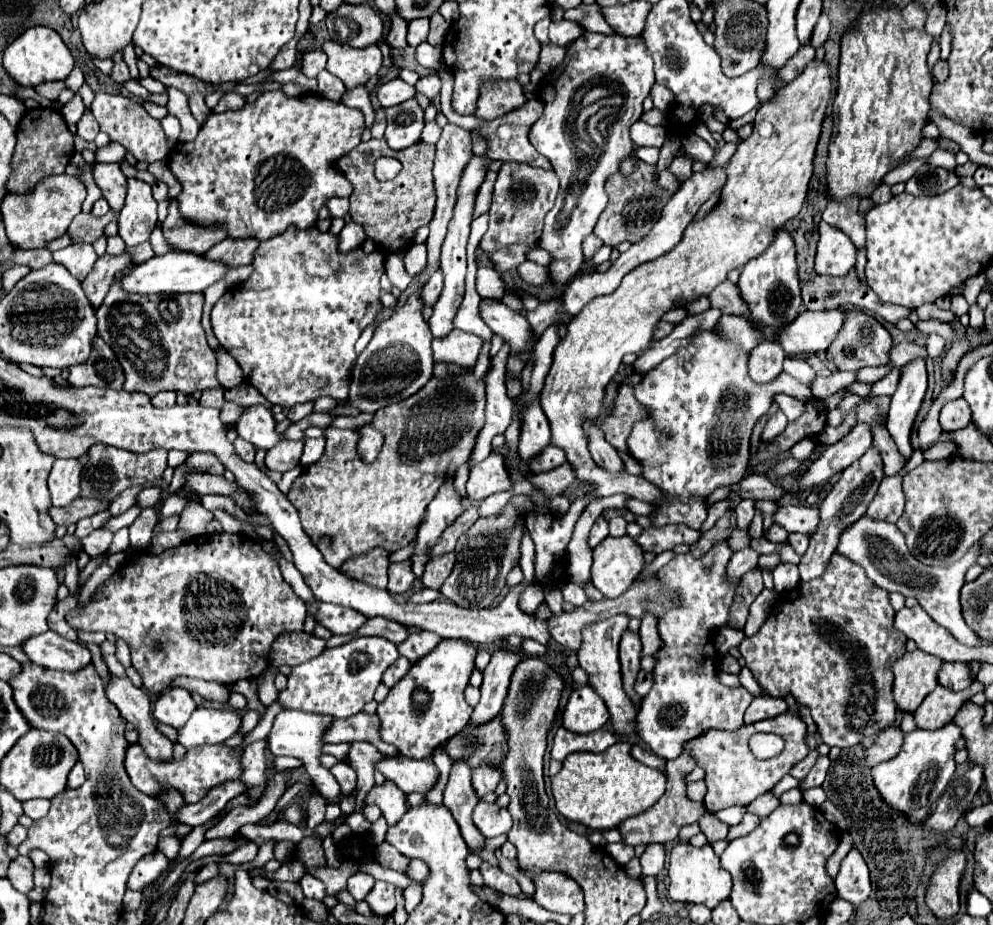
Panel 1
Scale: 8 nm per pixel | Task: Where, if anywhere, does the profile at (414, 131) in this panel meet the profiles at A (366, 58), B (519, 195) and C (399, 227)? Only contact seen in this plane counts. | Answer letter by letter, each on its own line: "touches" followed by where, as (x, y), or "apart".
A: apart
B: apart
C: touches (399, 149)

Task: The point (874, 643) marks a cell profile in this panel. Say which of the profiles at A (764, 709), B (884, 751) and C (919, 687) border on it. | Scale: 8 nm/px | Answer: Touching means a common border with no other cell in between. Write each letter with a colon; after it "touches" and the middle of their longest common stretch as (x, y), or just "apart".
A: touches (774, 696)
B: touches (881, 731)
C: touches (893, 681)

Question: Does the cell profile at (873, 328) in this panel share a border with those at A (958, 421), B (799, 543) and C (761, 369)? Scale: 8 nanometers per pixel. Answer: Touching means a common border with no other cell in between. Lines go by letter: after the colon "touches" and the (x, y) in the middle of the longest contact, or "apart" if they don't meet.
A: apart
B: apart
C: apart

